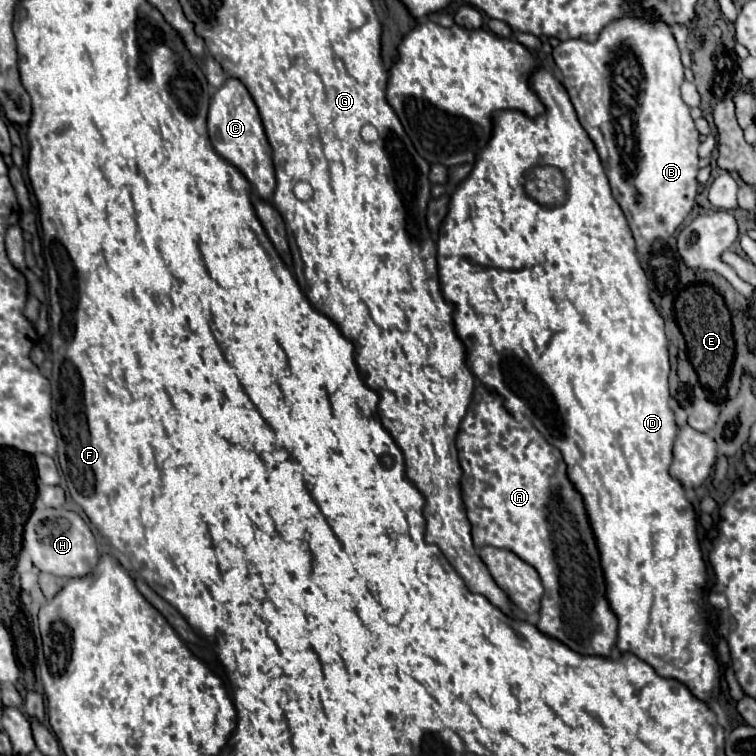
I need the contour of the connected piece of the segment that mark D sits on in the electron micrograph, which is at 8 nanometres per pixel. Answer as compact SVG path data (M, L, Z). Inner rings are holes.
M539 66L529 76L529 86L545 106L545 112L531 118L521 110L499 110L491 116L493 134L491 140L479 154L475 156L475 164L471 174L465 178L461 186L457 186L449 198L449 212L439 228L439 240L437 240L437 266L439 266L439 282L443 282L441 290L447 300L455 304L455 328L459 338L467 346L467 364L473 370L473 374L487 386L497 390L505 398L507 410L511 414L519 414L519 418L527 416L535 428L557 446L565 458L567 474L571 482L575 482L577 490L583 494L583 500L587 502L587 512L591 514L591 526L595 530L595 536L599 538L599 552L603 558L603 572L607 574L607 600L611 604L611 610L615 612L619 620L619 638L617 648L621 652L631 652L649 666L655 668L659 676L665 678L677 678L683 682L697 698L709 700L711 694L719 692L719 662L715 658L715 652L711 644L705 640L705 626L697 600L701 598L701 588L705 586L705 562L697 540L697 520L693 506L685 498L683 486L669 476L669 464L671 464L671 446L677 434L675 416L667 404L669 400L669 352L667 352L667 336L663 332L663 318L657 314L653 302L649 300L649 286L647 276L637 260L635 252L635 240L631 236L631 230L627 226L627 220L623 216L623 210L611 196L607 174L601 166L599 154L595 150L595 144L587 138L587 132L583 130L573 104L569 100L569 94L565 86L555 78L553 72ZM537 164L549 164L563 170L567 178L569 196L565 204L547 208L537 204L533 198L529 198L523 190L525 172ZM567 222L583 222L583 230L567 230Z

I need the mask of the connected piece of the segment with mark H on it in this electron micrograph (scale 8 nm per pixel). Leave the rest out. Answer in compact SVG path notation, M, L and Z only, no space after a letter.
M41 506L31 512L23 532L23 548L29 552L33 564L41 572L49 572L63 578L87 574L87 570L91 570L91 566L95 566L99 558L95 538L85 520L77 512L67 510L63 506L61 508Z

